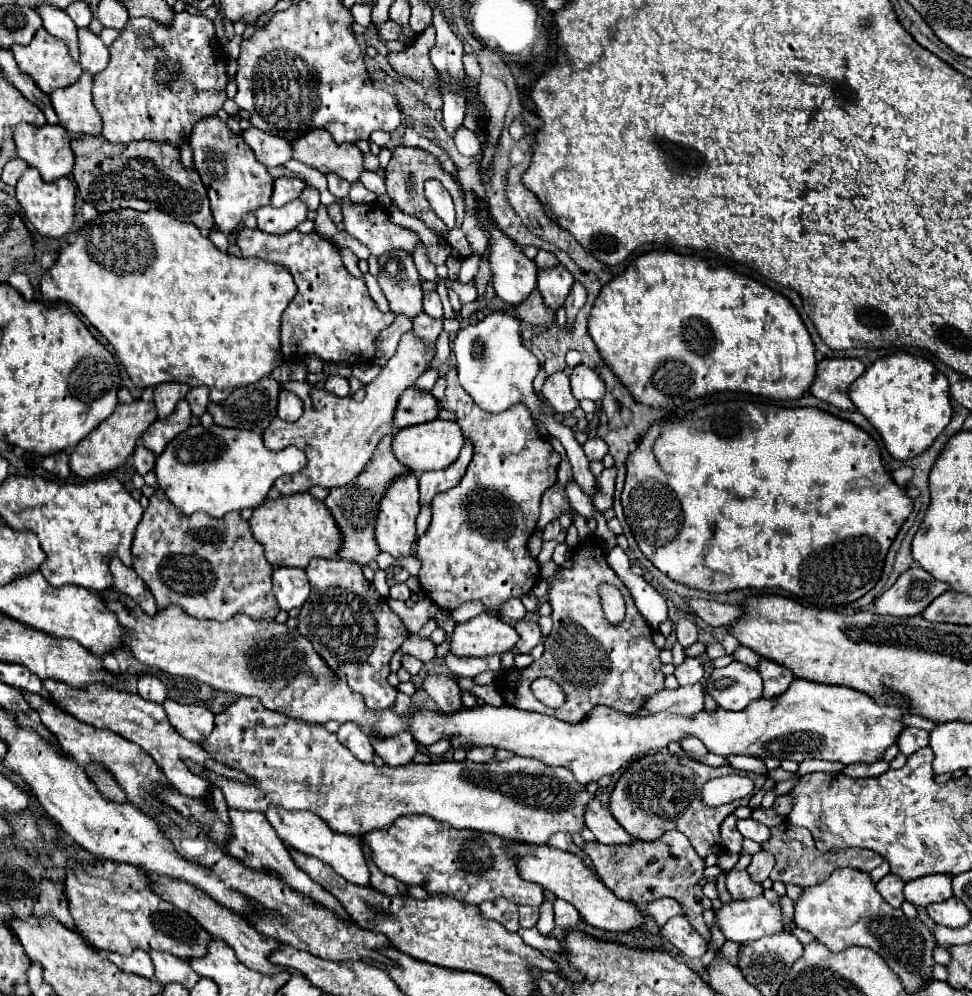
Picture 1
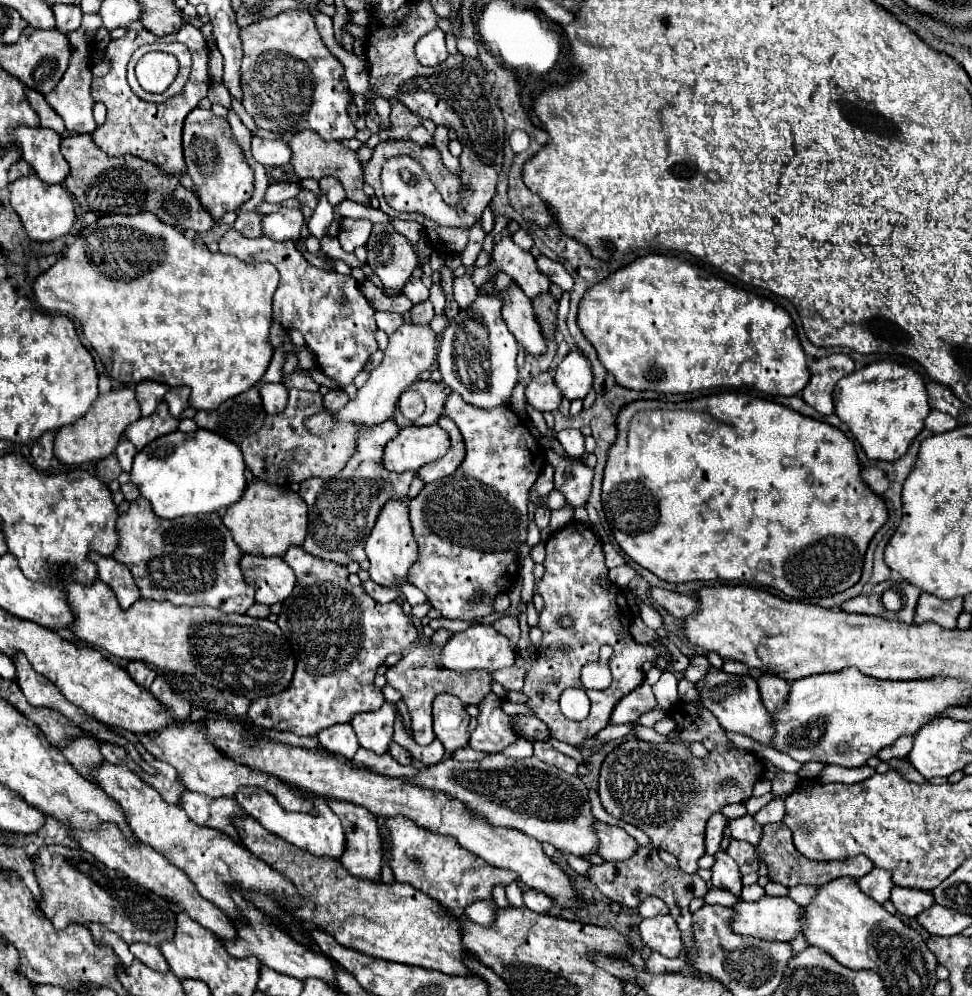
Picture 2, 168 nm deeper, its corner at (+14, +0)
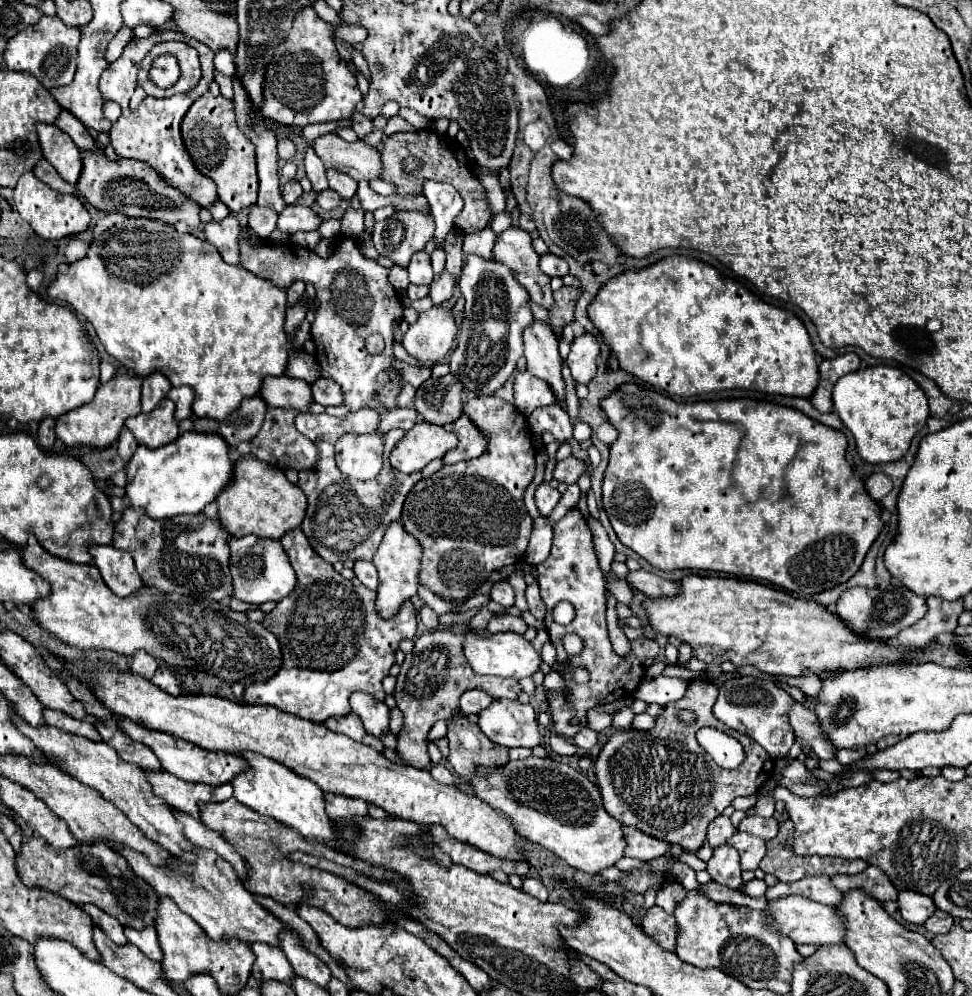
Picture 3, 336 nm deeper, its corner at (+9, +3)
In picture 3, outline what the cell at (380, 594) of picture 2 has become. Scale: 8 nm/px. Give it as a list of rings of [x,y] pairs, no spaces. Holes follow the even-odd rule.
[[[356,561],[354,565],[354,573],[356,577],[368,587],[368,589],[376,589],[378,587],[378,575],[376,575],[376,567],[370,561]]]

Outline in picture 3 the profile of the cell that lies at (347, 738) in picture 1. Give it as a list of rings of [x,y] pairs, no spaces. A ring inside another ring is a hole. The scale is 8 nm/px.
[[[346,715],[346,719],[326,719],[324,723],[330,731],[336,731],[336,733],[342,733],[350,739],[356,739],[356,741],[362,741],[362,737],[366,735],[364,733],[364,727],[362,727],[362,721],[358,719],[358,715]]]

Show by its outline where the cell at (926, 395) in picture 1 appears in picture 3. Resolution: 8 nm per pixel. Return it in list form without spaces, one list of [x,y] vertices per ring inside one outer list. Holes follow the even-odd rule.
[[[874,365],[844,375],[834,385],[832,401],[834,413],[838,413],[854,435],[856,451],[866,463],[900,461],[906,455],[912,437],[930,417],[924,391],[906,373],[888,365]]]

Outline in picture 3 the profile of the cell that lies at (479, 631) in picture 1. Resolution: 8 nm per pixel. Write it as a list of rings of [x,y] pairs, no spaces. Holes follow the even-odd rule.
[[[468,633],[466,641],[464,641],[464,655],[478,675],[524,679],[524,677],[532,677],[536,671],[540,671],[540,665],[542,665],[540,653],[532,647],[530,641],[524,639],[524,635],[518,635],[518,633],[496,633],[496,635],[490,635],[488,639]]]

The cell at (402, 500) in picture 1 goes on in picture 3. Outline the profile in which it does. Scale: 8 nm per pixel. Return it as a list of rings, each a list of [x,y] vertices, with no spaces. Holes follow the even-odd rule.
[[[392,523],[380,543],[380,547],[376,549],[374,555],[374,565],[378,569],[378,597],[376,597],[376,611],[382,619],[394,619],[394,615],[398,615],[400,607],[404,601],[412,599],[416,595],[416,587],[418,587],[418,571],[420,571],[420,557],[422,557],[422,549],[418,545],[418,541],[414,537],[410,537],[402,523]]]

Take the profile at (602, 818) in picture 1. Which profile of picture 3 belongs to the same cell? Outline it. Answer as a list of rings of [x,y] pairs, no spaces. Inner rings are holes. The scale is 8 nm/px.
[[[624,827],[624,837],[628,841],[628,849],[626,855],[628,857],[636,857],[642,861],[650,861],[650,859],[658,859],[664,857],[672,845],[668,845],[666,841],[654,839],[642,831],[638,831],[636,827]]]

